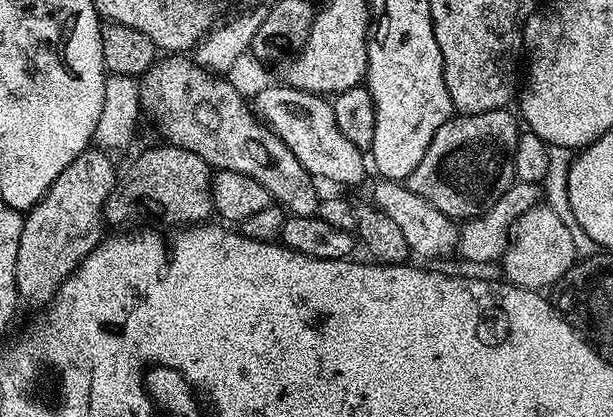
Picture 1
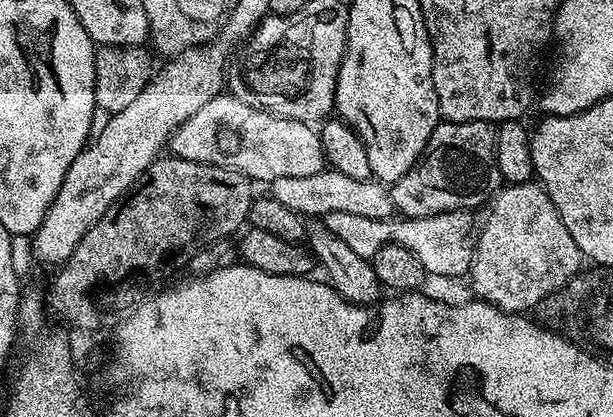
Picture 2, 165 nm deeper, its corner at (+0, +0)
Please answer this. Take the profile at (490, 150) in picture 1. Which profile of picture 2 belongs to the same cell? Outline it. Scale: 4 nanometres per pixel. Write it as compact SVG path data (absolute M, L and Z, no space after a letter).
M441 122L430 134L424 155L390 188L392 207L401 217L422 218L443 212L476 210L500 191L496 128L486 122Z

